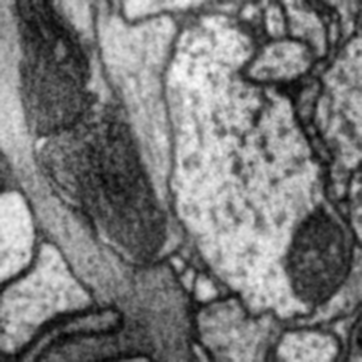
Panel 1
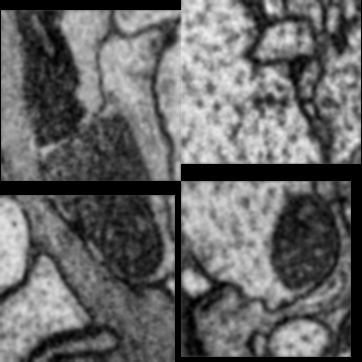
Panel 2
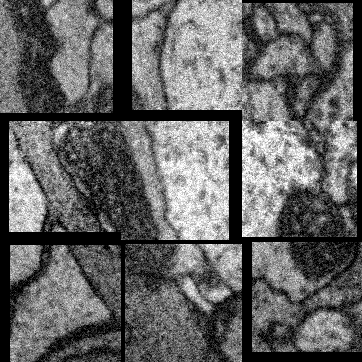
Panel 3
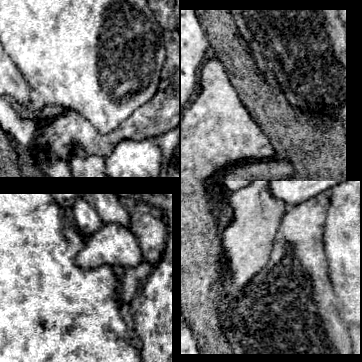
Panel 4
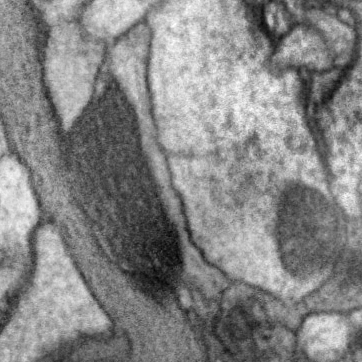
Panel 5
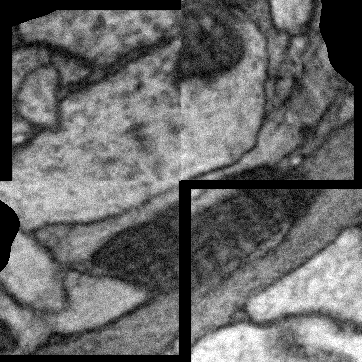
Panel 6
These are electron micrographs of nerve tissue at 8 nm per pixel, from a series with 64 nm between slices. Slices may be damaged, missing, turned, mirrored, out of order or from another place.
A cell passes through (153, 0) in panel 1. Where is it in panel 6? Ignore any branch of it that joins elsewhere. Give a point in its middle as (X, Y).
(31, 273)

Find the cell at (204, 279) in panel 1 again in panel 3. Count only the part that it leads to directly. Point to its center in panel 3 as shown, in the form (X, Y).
(219, 294)

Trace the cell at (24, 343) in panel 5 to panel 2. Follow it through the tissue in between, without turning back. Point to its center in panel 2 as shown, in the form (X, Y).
(44, 307)

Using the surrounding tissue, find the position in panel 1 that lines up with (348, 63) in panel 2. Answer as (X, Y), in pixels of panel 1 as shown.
(349, 81)

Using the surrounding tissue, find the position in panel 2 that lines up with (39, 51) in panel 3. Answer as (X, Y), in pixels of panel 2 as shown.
(48, 68)

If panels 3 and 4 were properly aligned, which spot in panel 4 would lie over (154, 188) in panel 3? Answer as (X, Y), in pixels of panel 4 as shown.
(334, 21)

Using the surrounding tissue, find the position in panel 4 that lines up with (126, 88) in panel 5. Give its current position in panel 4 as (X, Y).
(302, 254)

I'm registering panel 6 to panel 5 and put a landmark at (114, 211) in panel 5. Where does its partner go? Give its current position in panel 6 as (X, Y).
(227, 245)

